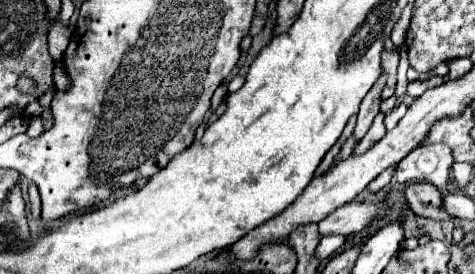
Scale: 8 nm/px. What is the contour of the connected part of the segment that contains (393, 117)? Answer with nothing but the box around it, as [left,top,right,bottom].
[384,103,408,131]

